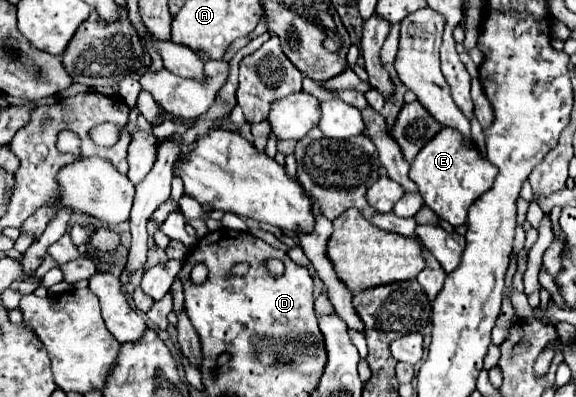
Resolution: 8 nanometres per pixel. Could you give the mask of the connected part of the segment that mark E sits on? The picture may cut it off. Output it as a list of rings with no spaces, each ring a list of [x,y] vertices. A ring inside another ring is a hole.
[[[452,127],[438,131],[438,135],[422,147],[410,167],[410,179],[418,185],[424,205],[430,207],[440,219],[448,221],[452,227],[466,223],[468,207],[492,187],[496,175],[498,169],[480,155],[474,141],[462,137]]]

